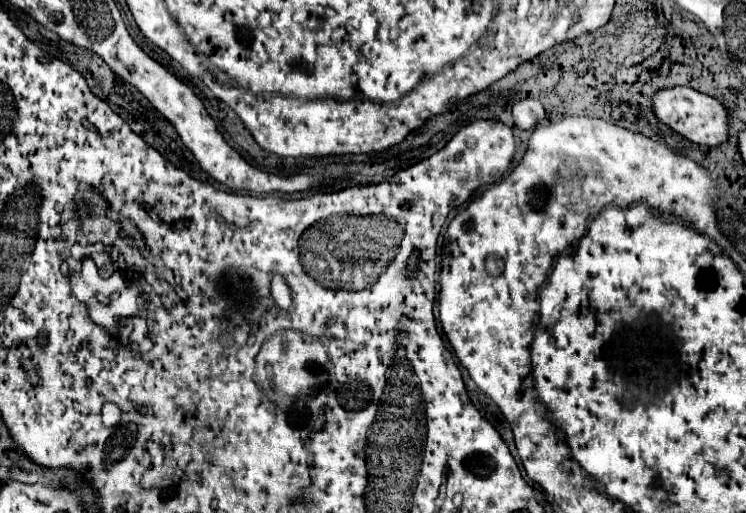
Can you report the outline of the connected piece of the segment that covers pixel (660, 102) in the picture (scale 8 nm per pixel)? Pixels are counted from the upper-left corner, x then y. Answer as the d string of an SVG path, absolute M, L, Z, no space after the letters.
M674 87L674 89L658 91L654 95L654 111L662 123L670 125L674 131L684 135L692 143L714 147L714 145L728 141L730 115L728 115L726 107L718 99L714 99L706 93L700 93L692 87Z

